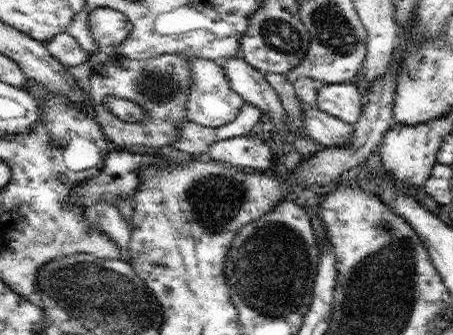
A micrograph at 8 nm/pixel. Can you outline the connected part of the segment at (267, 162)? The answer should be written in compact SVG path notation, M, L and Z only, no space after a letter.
M249 135L214 141L207 154L214 161L222 161L237 167L264 170L271 166L271 149L260 137Z

